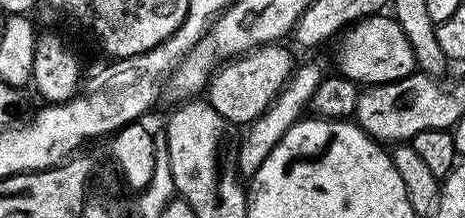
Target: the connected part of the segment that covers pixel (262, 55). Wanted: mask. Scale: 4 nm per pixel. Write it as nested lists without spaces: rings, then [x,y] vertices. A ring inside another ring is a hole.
[[[274,43],[263,44],[260,48],[252,48],[244,55],[220,64],[212,74],[206,89],[206,102],[210,106],[214,106],[214,110],[218,110],[218,114],[222,114],[222,118],[226,118],[229,125],[242,124],[241,126],[249,126],[254,123],[274,103],[276,96],[284,88],[284,84],[291,78],[294,71],[292,56],[286,49],[280,47],[284,46]]]

